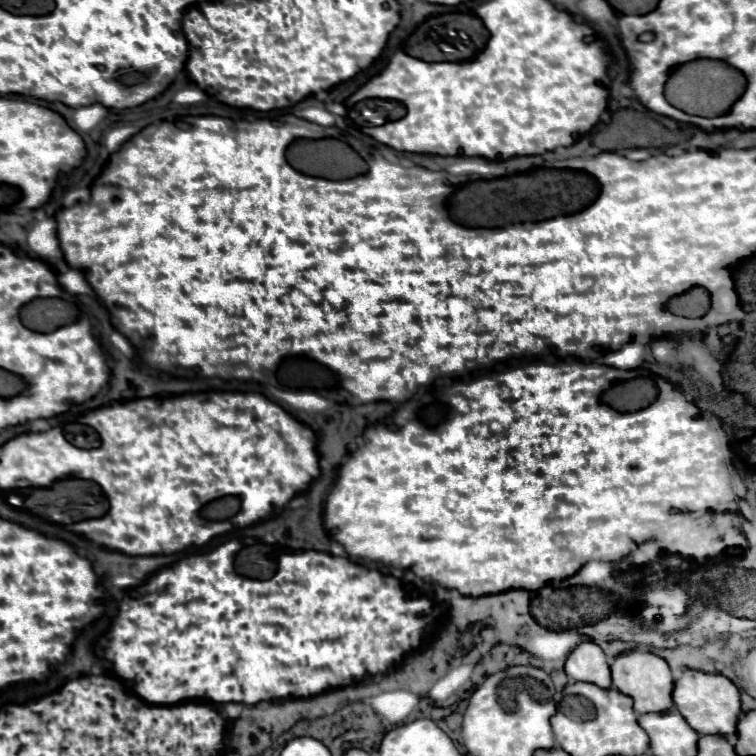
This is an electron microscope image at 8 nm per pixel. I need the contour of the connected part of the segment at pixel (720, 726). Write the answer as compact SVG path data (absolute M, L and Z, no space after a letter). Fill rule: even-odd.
M684 671L684 675L674 683L672 699L680 715L688 721L688 725L700 735L734 735L736 719L740 715L740 693L736 685L720 675L720 673L704 673L704 671Z

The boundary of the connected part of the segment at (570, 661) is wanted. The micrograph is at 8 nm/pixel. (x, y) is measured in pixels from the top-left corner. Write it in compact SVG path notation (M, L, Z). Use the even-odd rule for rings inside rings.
M582 641L576 645L568 655L564 669L572 681L588 681L602 689L612 685L606 655L594 641Z

